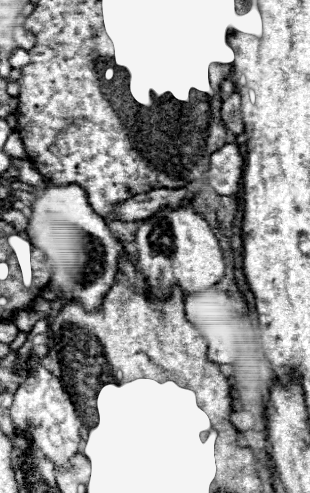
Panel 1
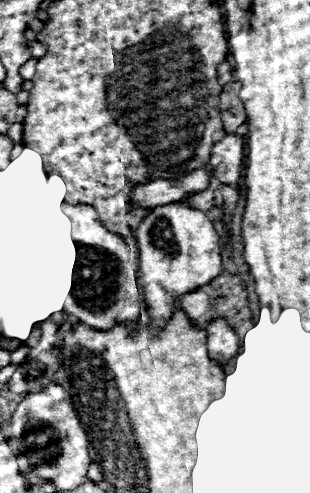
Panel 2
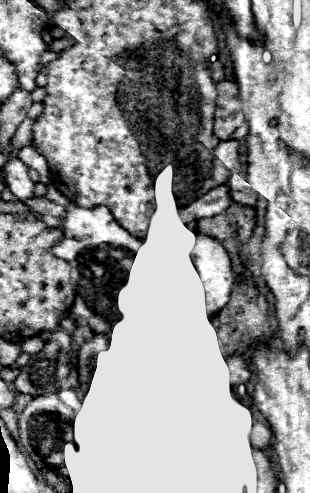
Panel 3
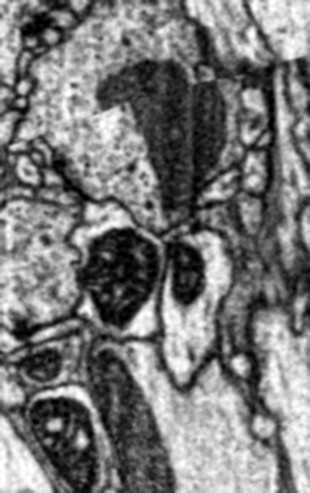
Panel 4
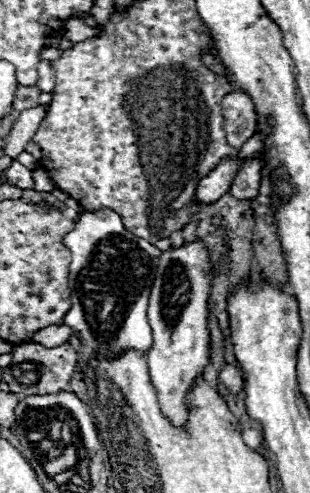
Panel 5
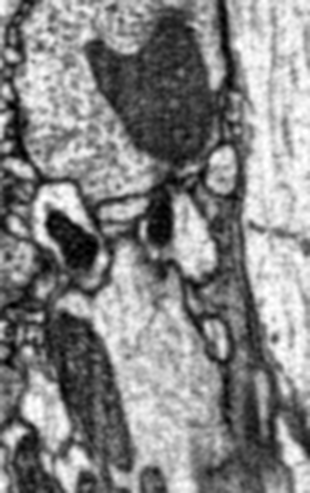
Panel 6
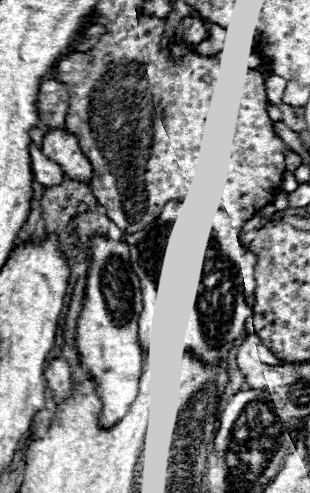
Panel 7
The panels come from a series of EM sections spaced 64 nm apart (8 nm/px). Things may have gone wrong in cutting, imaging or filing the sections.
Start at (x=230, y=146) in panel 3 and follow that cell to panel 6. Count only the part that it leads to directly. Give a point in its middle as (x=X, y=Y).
(x=222, y=176)

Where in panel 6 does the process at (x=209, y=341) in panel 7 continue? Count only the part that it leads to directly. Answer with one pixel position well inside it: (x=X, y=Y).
(x=61, y=224)

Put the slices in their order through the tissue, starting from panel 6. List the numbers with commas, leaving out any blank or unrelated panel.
6, 1, 2, 3, 4, 5, 7

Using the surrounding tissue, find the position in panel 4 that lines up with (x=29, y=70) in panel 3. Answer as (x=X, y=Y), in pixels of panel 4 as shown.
(x=5, y=64)

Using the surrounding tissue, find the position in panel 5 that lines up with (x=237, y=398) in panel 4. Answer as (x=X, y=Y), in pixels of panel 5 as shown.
(x=223, y=401)

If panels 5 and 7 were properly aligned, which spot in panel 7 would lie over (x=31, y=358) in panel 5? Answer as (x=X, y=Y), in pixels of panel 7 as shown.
(x=294, y=374)

